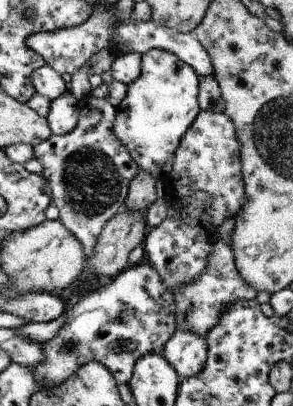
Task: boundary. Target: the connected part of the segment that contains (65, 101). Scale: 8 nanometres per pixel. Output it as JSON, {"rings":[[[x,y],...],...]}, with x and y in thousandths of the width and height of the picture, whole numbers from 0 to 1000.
{"rings":[[[239,227],[174,249],[157,291],[167,296],[167,310],[184,333],[235,330],[263,310],[270,296],[266,251]]]}

